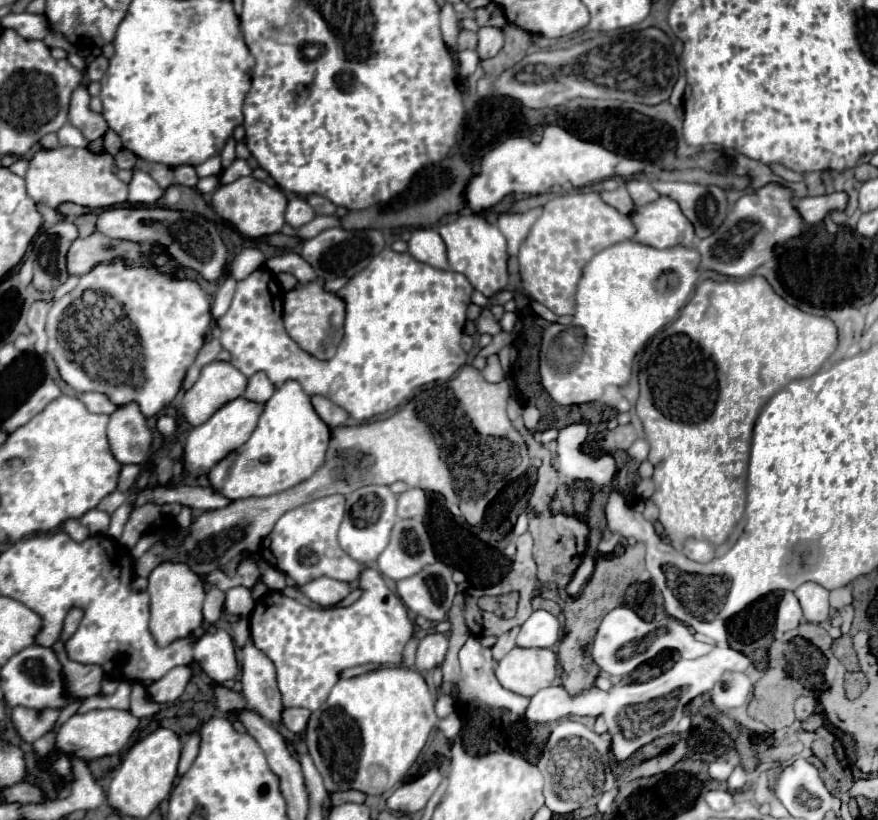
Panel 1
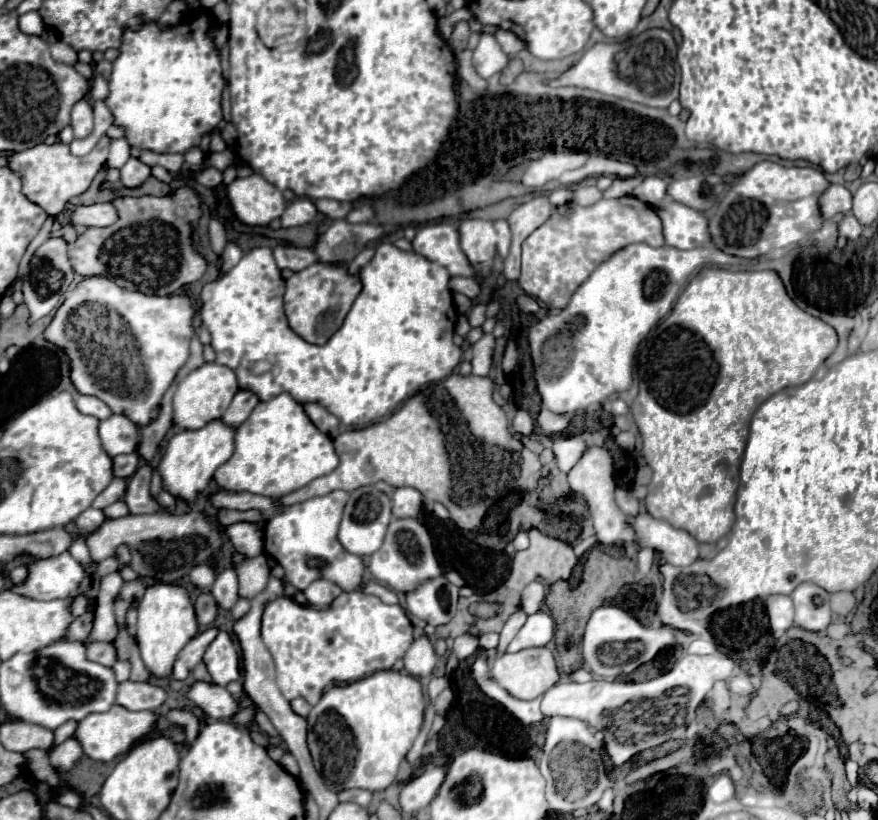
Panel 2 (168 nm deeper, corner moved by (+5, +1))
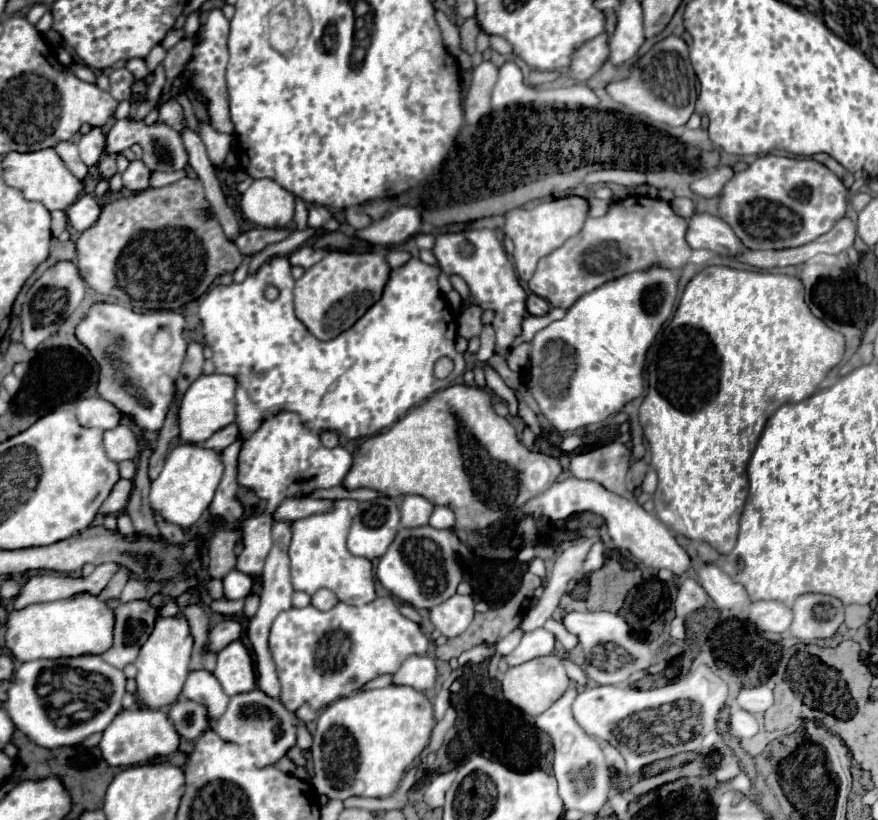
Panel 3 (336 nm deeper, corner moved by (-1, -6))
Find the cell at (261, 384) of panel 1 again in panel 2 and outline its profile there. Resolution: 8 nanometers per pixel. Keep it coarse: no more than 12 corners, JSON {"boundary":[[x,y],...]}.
{"boundary":[[252,390],[236,392],[222,420],[240,426],[260,400]]}

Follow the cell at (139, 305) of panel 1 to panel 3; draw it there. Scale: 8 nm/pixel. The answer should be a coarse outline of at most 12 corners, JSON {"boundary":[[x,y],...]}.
{"boundary":[[96,303],[76,337],[98,393],[160,431],[186,355],[184,317]]}

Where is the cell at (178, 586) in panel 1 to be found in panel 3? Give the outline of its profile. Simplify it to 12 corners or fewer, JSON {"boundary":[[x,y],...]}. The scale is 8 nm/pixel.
{"boundary":[[184,615],[156,619],[134,661],[150,709],[182,691],[194,639]]}

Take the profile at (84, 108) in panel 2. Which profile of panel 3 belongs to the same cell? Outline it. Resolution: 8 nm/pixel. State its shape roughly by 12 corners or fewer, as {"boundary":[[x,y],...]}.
{"boundary":[[94,127],[78,141],[88,167],[98,165],[104,149],[104,131]]}

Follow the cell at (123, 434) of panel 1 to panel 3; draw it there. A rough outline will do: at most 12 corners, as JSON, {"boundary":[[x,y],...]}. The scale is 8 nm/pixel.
{"boundary":[[128,425],[104,431],[106,455],[120,463],[138,455]]}

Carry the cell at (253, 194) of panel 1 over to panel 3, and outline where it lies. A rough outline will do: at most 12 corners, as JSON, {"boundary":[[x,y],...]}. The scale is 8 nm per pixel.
{"boundary":[[256,179],[240,207],[256,225],[284,229],[294,195],[272,179]]}

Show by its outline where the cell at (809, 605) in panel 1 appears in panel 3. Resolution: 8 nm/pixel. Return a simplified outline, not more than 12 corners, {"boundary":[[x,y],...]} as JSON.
{"boundary":[[806,593],[792,605],[788,633],[830,639],[844,623],[836,597]]}

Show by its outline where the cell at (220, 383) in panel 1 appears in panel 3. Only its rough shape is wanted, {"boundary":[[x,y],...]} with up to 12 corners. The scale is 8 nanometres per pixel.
{"boundary":[[200,375],[180,403],[180,439],[234,423],[236,379]]}

